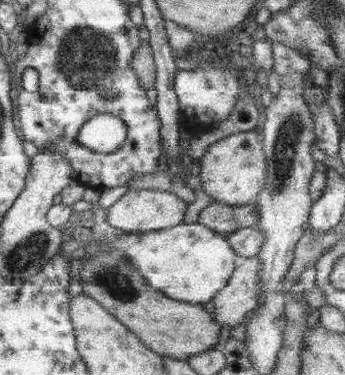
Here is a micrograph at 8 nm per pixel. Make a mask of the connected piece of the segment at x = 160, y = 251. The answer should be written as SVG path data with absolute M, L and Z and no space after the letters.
M76 202L76 210L92 210L91 220L93 241L90 250L94 253L120 250L134 260L134 266L150 280L150 286L166 292L166 296L182 302L210 302L220 292L233 276L236 270L236 254L230 247L225 235L213 228L195 223L182 223L167 229L131 233L116 228L107 219L107 209L100 204Z

